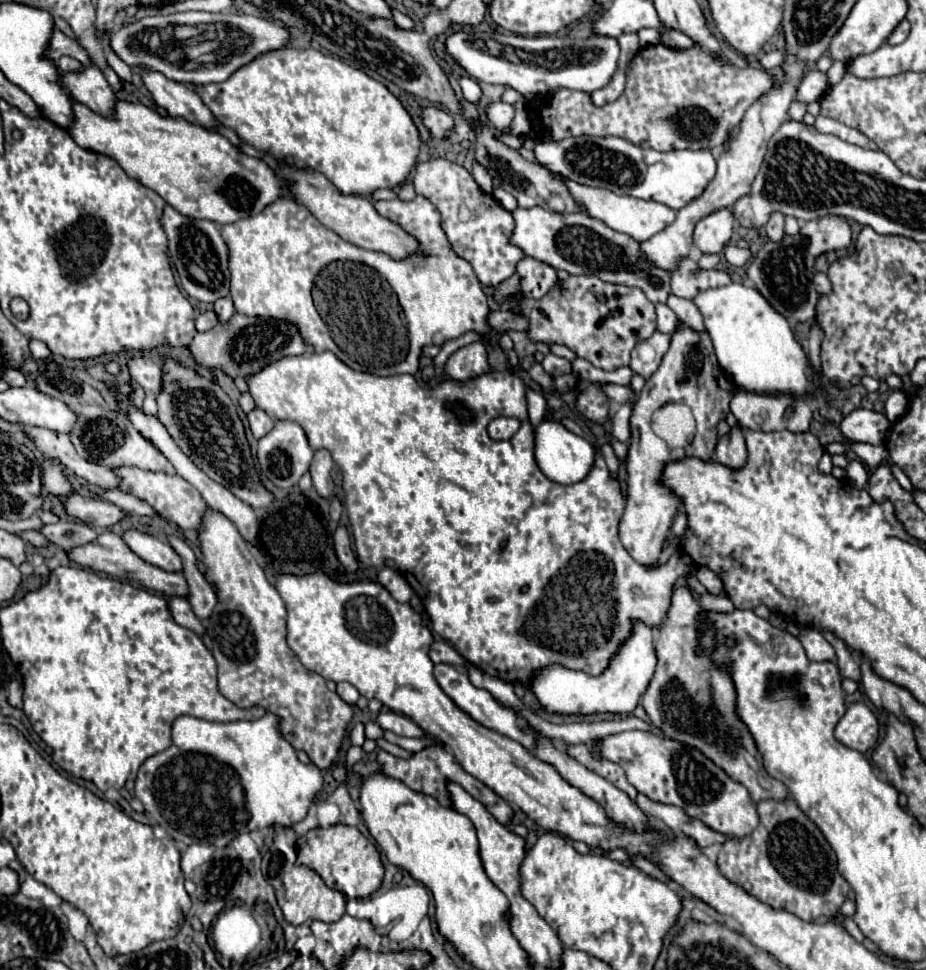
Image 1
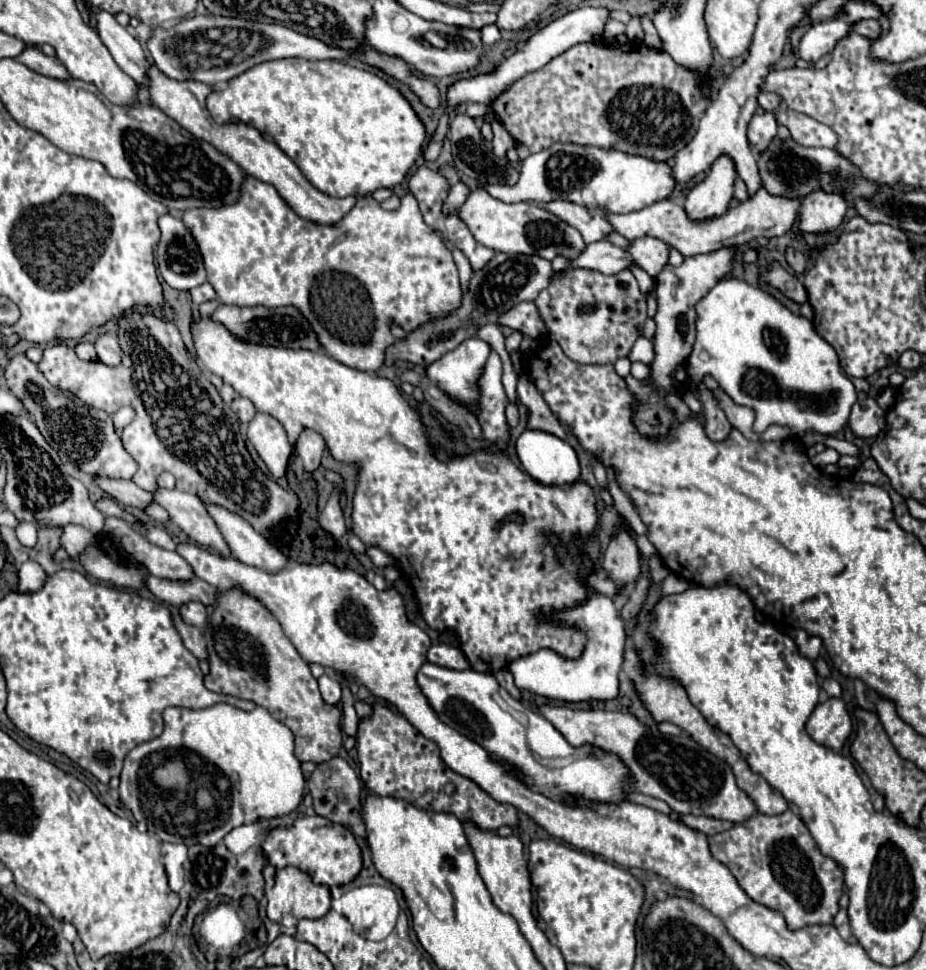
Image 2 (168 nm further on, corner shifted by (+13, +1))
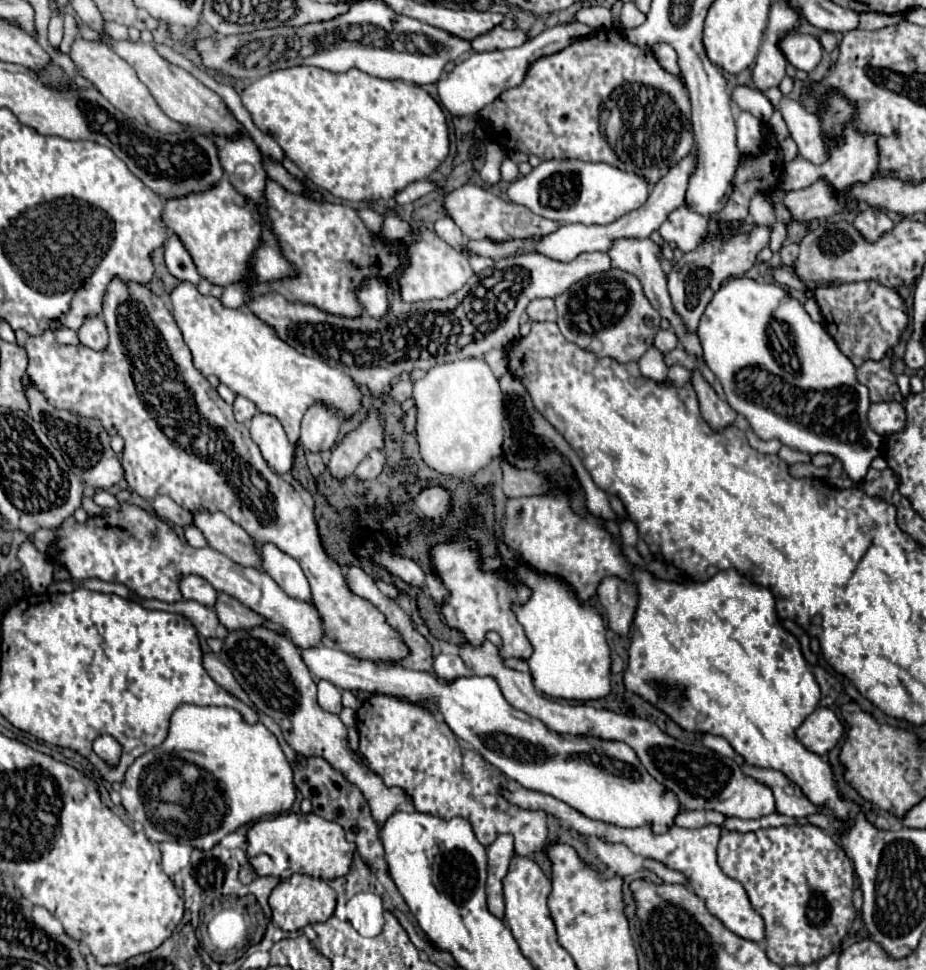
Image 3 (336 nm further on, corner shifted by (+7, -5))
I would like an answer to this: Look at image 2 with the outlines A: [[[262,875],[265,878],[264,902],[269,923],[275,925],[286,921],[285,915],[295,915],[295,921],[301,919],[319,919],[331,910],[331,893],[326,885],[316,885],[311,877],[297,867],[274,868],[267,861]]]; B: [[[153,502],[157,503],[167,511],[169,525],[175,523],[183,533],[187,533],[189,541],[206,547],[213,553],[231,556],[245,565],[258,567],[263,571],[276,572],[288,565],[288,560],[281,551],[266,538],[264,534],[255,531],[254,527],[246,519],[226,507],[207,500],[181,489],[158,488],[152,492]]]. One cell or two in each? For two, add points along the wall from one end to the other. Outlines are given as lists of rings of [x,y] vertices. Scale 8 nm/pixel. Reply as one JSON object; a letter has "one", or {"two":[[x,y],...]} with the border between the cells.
{"A":"one","B":{"two":[[202,500],[202,504],[215,523],[230,554]]}}

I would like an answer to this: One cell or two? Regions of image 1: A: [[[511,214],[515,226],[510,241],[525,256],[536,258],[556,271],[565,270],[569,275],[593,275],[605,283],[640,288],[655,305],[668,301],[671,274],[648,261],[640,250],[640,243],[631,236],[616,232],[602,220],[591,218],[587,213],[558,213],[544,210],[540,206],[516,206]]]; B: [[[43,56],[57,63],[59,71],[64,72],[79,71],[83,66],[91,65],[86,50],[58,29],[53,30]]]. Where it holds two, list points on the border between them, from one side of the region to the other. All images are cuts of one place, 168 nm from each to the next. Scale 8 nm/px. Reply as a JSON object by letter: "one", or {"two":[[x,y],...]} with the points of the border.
{"A":"one","B":{"two":[[57,62],[62,55],[66,54],[77,59],[83,65]]}}

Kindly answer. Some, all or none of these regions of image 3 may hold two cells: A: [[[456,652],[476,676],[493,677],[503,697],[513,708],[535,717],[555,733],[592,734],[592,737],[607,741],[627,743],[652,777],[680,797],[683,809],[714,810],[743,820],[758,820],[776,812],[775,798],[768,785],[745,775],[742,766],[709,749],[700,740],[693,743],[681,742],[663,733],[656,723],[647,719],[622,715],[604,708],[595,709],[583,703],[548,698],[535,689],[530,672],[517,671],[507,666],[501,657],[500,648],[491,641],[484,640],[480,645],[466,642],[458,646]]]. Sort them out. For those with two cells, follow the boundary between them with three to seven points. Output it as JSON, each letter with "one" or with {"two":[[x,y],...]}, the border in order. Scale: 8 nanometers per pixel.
{"A":"one"}

